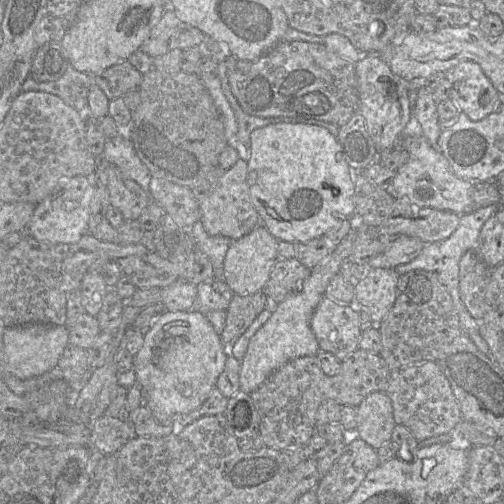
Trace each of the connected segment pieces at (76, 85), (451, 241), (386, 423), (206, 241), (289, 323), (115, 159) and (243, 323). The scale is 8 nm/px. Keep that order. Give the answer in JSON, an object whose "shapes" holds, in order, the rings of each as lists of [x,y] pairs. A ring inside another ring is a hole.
{"shapes":[[[[71,65],[54,81],[37,81],[30,75],[22,84],[22,91],[45,91],[60,97],[66,104],[79,112],[87,112],[87,96],[93,76],[77,71]]],[[[492,204],[481,208],[476,208],[470,212],[460,215],[460,221],[457,228],[447,238],[432,243],[425,243],[420,254],[412,261],[397,265],[395,270],[399,275],[405,274],[411,270],[422,269],[435,273],[439,281],[444,285],[450,294],[453,305],[458,313],[460,327],[462,333],[465,333],[477,348],[484,354],[491,356],[490,348],[486,341],[482,338],[479,331],[479,323],[475,320],[467,310],[461,299],[459,291],[459,262],[463,254],[469,249],[476,249],[480,231],[486,221],[497,211],[500,205]]],[[[386,392],[370,393],[356,407],[356,436],[375,450],[391,441],[396,425],[393,418],[392,403]]],[[[200,220],[191,227],[179,228],[180,233],[187,233],[192,242],[209,258],[215,277],[224,280],[223,263],[233,239],[222,235],[209,235]]],[[[352,228],[328,256],[311,268],[310,275],[303,282],[301,289],[277,303],[275,311],[250,339],[245,355],[240,361],[240,391],[250,394],[275,370],[292,359],[317,355],[319,345],[310,326],[313,312],[325,295],[329,281],[339,273],[343,260],[350,257],[356,239],[357,234]]],[[[122,135],[107,138],[99,159],[108,164],[114,164],[125,177],[134,180],[148,191],[152,175],[137,156],[130,139]]],[[[258,291],[250,295],[233,294],[226,309],[226,320],[220,339],[227,356],[256,316],[266,307],[267,295]]]]}

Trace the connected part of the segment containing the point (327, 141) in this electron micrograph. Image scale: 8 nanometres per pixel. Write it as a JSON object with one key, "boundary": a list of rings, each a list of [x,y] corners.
{"boundary":[[[269,124],[250,134],[250,157],[247,170],[257,172],[256,181],[249,186],[250,198],[264,226],[277,240],[307,242],[355,214],[352,170],[342,149],[327,129],[307,124]]]}

